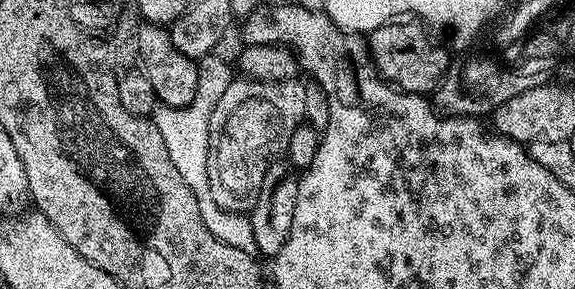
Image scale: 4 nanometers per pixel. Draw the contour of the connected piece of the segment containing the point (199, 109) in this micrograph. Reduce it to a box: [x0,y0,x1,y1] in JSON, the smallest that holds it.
[153,54,255,252]

